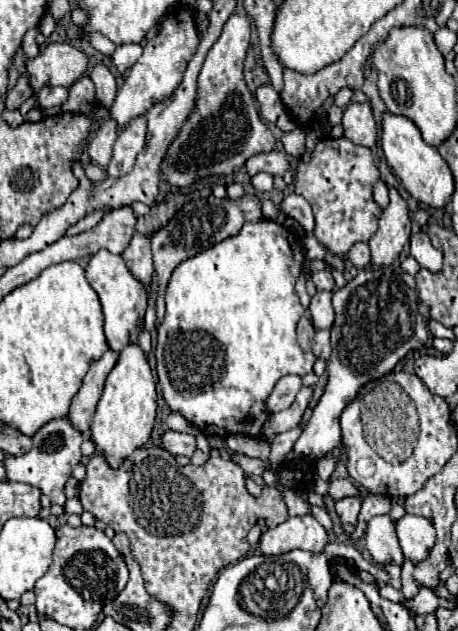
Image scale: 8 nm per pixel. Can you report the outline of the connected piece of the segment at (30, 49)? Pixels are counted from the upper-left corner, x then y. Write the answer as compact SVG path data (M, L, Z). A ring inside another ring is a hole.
M38 28L30 30L26 36L24 36L24 42L22 42L22 52L24 52L24 58L30 62L34 60L40 52L38 52L38 44L36 44L36 34L38 34Z

